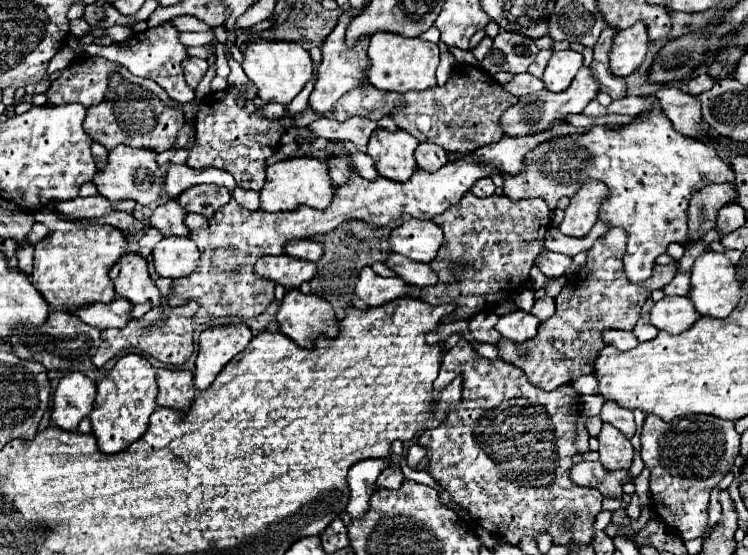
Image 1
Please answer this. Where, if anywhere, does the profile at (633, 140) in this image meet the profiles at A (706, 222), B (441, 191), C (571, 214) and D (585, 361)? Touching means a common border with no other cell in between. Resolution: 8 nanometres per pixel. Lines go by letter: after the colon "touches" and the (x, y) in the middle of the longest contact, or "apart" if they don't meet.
A: touches (692, 198)
B: touches (543, 143)
C: touches (605, 186)
D: touches (624, 256)

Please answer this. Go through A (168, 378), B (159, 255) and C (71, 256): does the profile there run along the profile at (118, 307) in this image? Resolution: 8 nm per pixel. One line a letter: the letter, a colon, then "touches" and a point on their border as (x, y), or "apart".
A: apart
B: apart
C: touches (93, 303)

